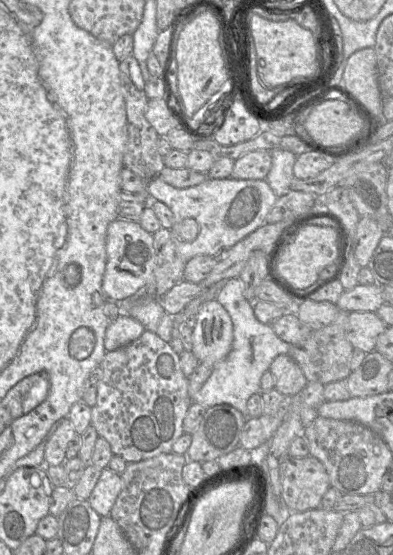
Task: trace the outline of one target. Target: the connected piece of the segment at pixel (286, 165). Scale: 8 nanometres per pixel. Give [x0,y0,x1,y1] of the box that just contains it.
[265,148,297,197]

